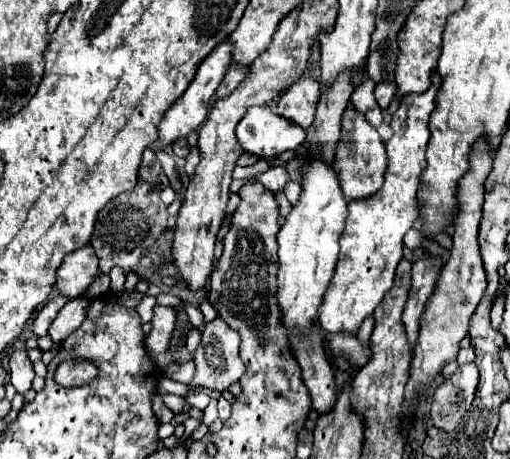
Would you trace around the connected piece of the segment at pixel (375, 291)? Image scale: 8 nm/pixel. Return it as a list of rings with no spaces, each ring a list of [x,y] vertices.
[[[434,72],[432,86],[426,92],[408,94],[402,98],[402,104],[392,114],[390,122],[394,136],[386,142],[388,170],[384,186],[368,198],[348,202],[348,220],[344,232],[340,234],[340,256],[330,286],[324,292],[324,300],[318,308],[318,324],[330,334],[356,334],[360,324],[372,316],[374,308],[394,284],[394,272],[402,260],[402,238],[418,218],[416,190],[420,174],[426,168],[424,152],[430,138],[428,116],[434,110],[438,86],[440,76]]]

